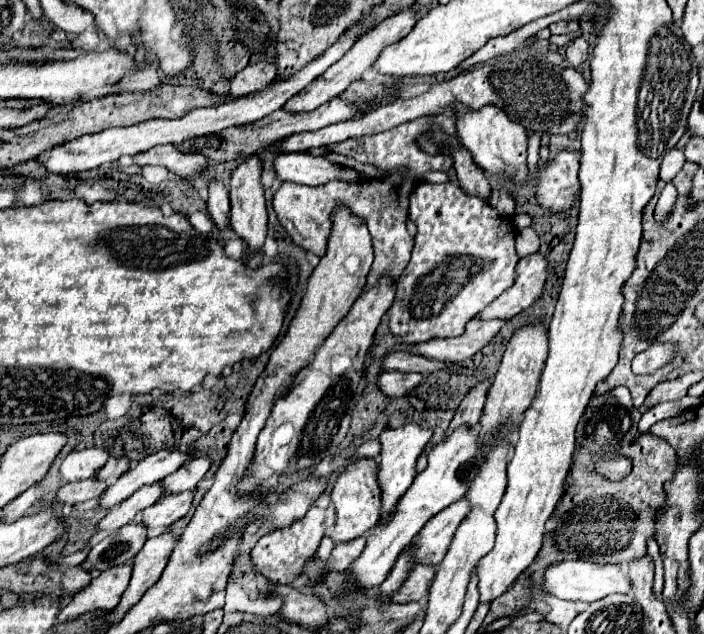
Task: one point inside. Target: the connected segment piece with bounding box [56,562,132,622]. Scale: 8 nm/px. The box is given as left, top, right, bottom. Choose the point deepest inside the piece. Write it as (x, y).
(105, 591)

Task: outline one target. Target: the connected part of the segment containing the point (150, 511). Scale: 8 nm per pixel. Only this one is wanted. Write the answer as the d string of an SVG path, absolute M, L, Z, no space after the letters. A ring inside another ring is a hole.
M184 492L184 494L176 494L176 496L164 496L160 498L156 504L152 504L150 508L144 508L144 512L140 512L138 520L148 528L168 528L172 522L180 520L192 504L192 492Z

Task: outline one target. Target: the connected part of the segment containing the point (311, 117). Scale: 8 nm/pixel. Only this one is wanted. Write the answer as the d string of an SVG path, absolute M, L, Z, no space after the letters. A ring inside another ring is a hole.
M332 98L328 104L322 104L320 108L312 110L312 112L300 112L300 114L292 114L284 108L272 112L268 118L264 120L258 120L250 126L232 126L228 130L224 130L220 136L224 136L224 140L228 140L228 148L224 148L224 152L202 152L206 154L208 158L212 160L218 160L218 162L224 162L224 160L234 160L238 158L236 152L240 152L240 148L244 148L244 156L248 154L254 154L260 150L260 144L272 144L272 140L282 140L284 136L290 136L290 134L298 134L298 132L308 132L308 130L320 130L328 124L336 124L336 122L342 122L342 120L348 120L352 118L352 108L348 108L348 104L340 104L340 100Z

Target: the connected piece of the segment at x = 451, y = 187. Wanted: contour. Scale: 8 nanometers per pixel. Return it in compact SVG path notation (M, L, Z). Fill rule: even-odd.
M456 182L446 184L424 184L416 186L410 200L410 220L416 224L418 232L414 236L412 258L396 282L396 298L390 316L390 332L406 344L424 342L430 338L452 338L464 332L466 322L476 316L484 306L488 306L500 292L512 286L516 278L518 256L514 250L516 228L512 220L504 220L490 204L476 196L468 196Z

